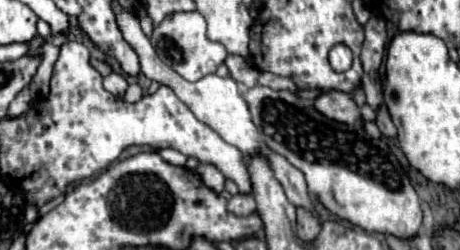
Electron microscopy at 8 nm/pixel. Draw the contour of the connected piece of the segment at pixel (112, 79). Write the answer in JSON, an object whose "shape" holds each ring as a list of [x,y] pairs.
{"shape":[[[112,72],[112,74],[108,74],[106,78],[104,78],[104,88],[108,90],[108,92],[112,92],[114,96],[124,96],[124,92],[126,92],[126,88],[128,88],[128,80],[126,80],[126,76],[124,74],[116,74],[116,72]]]}

